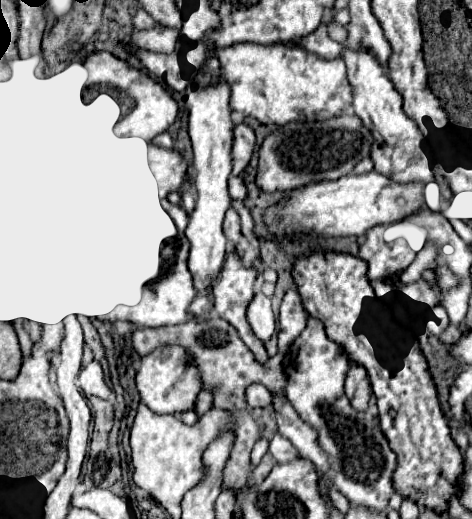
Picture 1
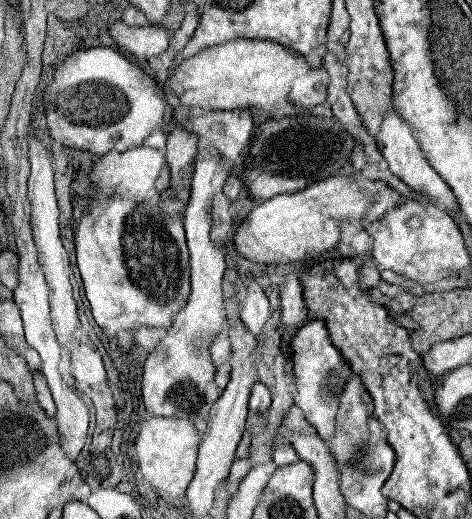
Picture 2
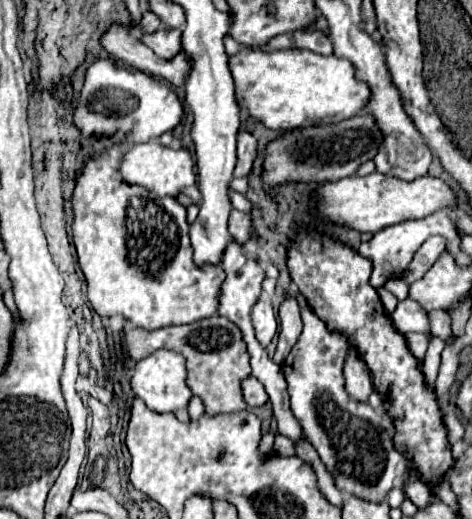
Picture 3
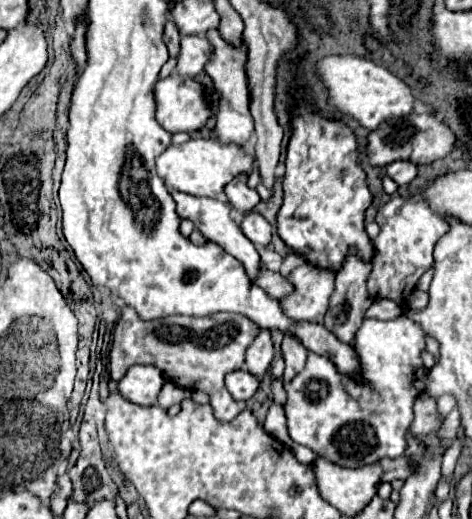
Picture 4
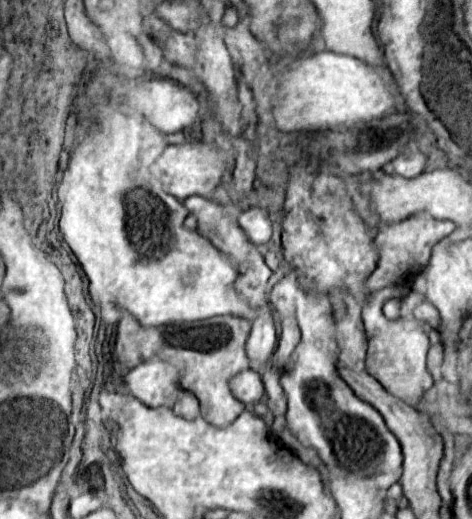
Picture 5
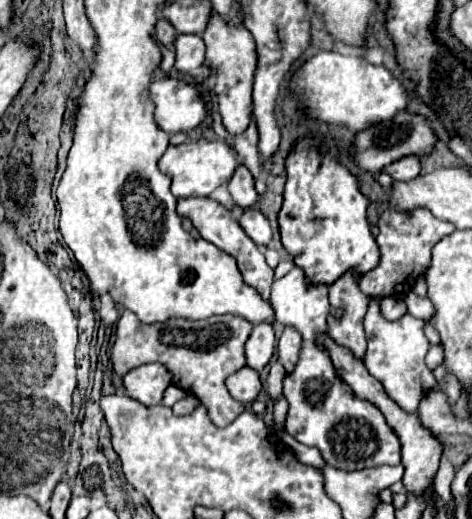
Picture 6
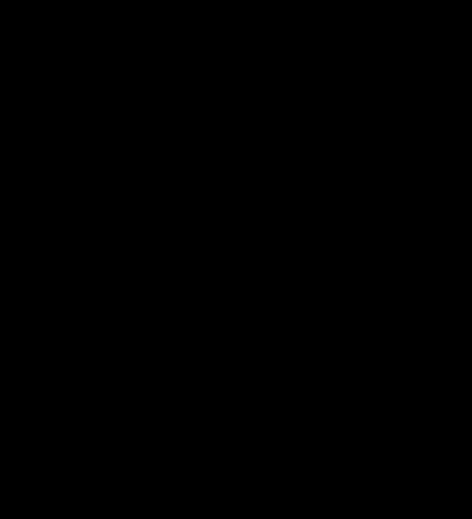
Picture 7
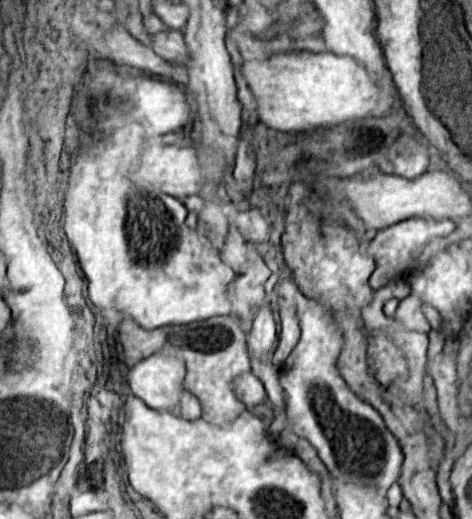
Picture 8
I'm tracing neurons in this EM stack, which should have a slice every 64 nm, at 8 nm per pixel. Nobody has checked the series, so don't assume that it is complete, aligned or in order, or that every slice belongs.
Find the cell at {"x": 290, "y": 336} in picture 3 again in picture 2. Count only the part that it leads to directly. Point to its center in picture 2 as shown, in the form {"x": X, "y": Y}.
{"x": 293, "y": 307}

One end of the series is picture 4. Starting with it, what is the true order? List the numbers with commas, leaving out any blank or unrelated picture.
4, 6, 5, 8, 3, 1, 2

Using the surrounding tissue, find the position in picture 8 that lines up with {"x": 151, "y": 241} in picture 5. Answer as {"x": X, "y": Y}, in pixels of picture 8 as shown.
{"x": 151, "y": 241}

